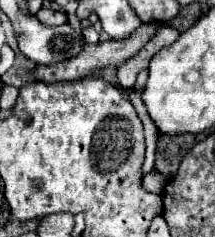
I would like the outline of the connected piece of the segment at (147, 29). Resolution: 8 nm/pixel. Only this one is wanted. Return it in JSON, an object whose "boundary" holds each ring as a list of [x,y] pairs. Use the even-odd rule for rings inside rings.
{"boundary":[[[148,22],[148,24],[140,26],[134,32],[134,36],[128,36],[124,40],[106,40],[106,42],[98,42],[98,44],[86,44],[86,48],[82,50],[80,56],[76,56],[68,62],[36,68],[34,76],[44,82],[74,80],[74,78],[78,80],[98,68],[120,66],[130,56],[134,56],[156,34],[158,26],[160,26],[160,22]]]}

